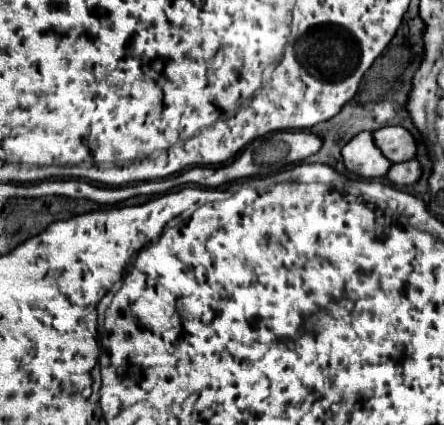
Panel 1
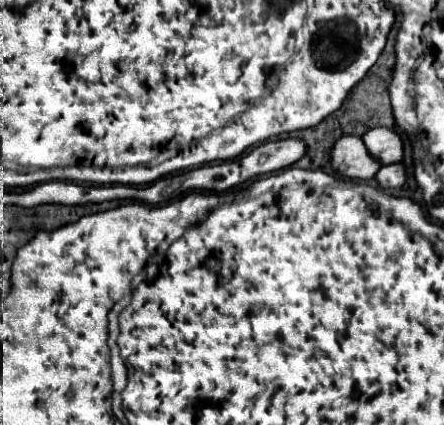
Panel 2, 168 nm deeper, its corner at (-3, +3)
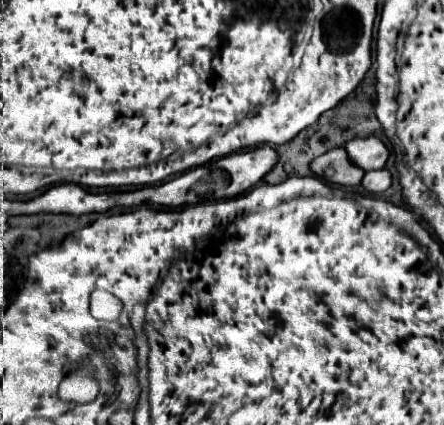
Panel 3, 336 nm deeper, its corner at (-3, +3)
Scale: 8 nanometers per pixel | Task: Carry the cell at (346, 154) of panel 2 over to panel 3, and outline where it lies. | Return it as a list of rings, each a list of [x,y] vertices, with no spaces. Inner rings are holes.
[[[335,147],[331,151],[327,151],[325,155],[317,157],[313,163],[311,163],[311,169],[315,175],[323,177],[325,181],[331,181],[331,183],[339,183],[339,185],[359,185],[365,171],[355,165],[345,147]]]

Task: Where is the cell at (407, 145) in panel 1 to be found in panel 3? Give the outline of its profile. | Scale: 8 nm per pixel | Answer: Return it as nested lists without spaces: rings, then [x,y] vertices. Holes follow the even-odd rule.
[[[371,135],[371,137],[357,137],[357,139],[351,139],[347,145],[345,145],[347,153],[351,155],[351,161],[355,161],[359,167],[363,167],[365,171],[371,171],[371,169],[383,169],[387,159],[389,159],[389,149],[385,147],[385,143]]]

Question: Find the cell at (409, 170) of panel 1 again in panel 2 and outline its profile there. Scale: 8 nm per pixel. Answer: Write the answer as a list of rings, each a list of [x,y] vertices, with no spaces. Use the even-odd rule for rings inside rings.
[[[393,163],[393,165],[385,165],[377,171],[375,175],[377,183],[387,189],[387,187],[401,187],[405,183],[405,169],[401,163]]]

